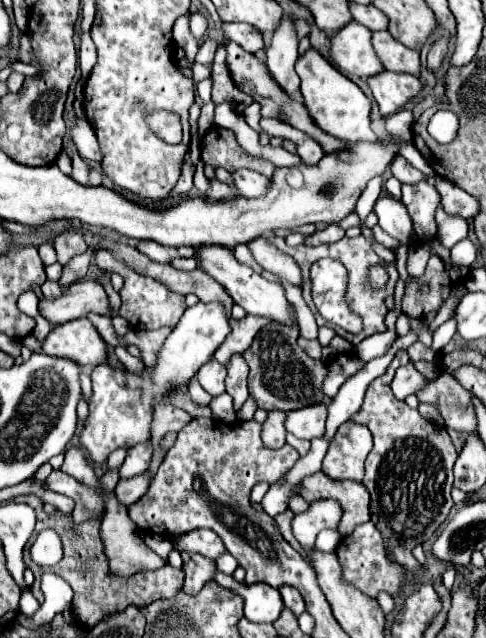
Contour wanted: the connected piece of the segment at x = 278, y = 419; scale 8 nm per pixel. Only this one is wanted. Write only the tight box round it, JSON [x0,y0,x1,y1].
[261,412,285,448]

